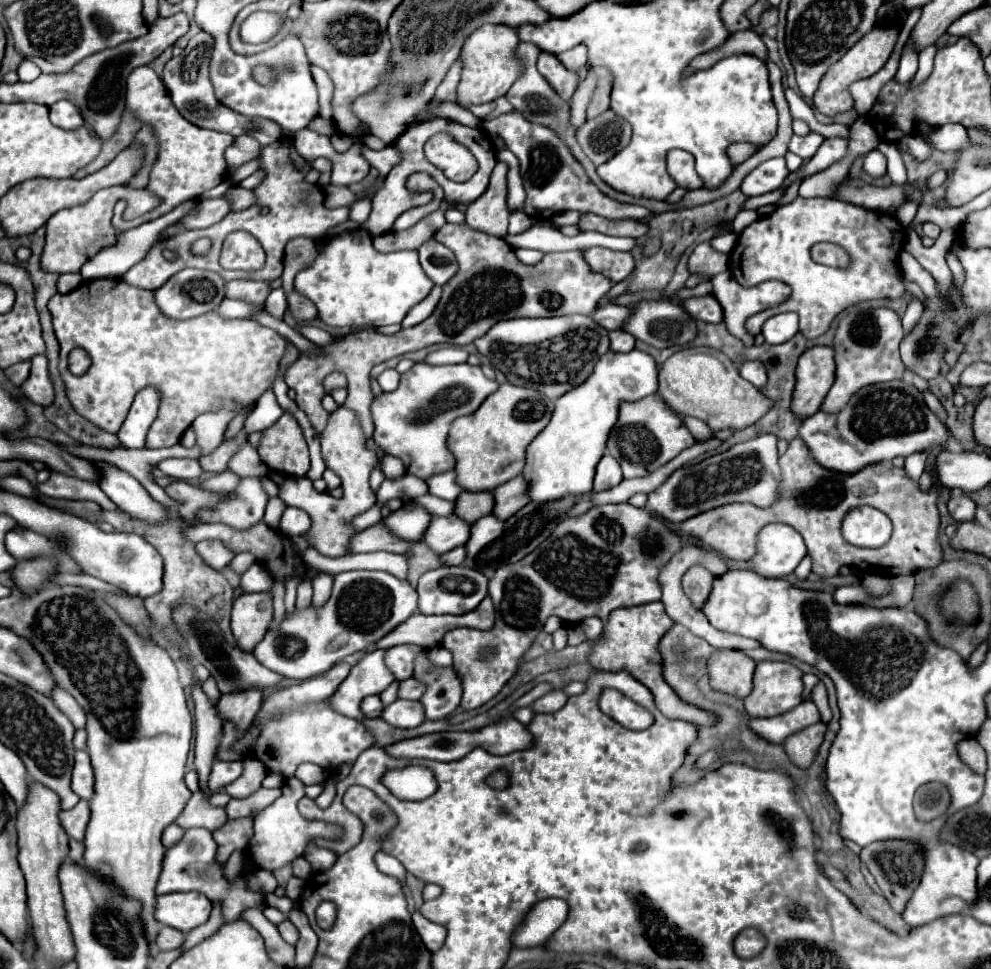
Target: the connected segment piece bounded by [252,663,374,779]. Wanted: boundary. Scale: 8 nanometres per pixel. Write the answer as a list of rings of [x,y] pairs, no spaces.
[[[338,663],[322,675],[270,693],[258,713],[262,733],[252,747],[252,757],[260,759],[268,771],[282,773],[286,779],[292,777],[296,767],[306,761],[324,769],[336,769],[340,763],[356,761],[364,749],[374,745],[374,737],[360,721],[344,717],[324,703],[348,677],[348,673],[350,665]]]

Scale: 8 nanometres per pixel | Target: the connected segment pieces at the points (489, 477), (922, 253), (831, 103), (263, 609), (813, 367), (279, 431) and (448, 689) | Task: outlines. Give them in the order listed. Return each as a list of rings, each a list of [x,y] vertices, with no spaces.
[[[504,383],[496,395],[490,395],[478,411],[468,417],[460,417],[452,423],[448,433],[448,451],[456,459],[456,483],[470,493],[494,491],[498,485],[520,475],[524,467],[524,451],[528,443],[548,425],[554,411],[554,403],[542,397],[534,389],[516,387]]]
[[[914,229],[908,231],[908,241],[904,245],[904,249],[916,257],[916,261],[928,269],[932,273],[934,279],[938,279],[938,285],[942,283],[944,289],[950,285],[948,279],[952,279],[952,273],[946,265],[946,253],[952,247],[952,243],[956,241],[956,229],[942,229],[940,237],[936,239],[936,243],[932,247],[924,247],[920,243],[920,237]]]
[[[876,25],[868,35],[864,35],[864,39],[860,39],[860,43],[856,43],[842,59],[840,63],[832,65],[830,71],[822,77],[822,83],[818,87],[818,91],[814,93],[814,105],[820,113],[828,115],[828,117],[834,117],[842,111],[848,111],[852,109],[854,101],[852,101],[852,95],[848,93],[848,85],[858,81],[858,79],[866,79],[870,75],[874,75],[876,71],[880,71],[884,67],[884,63],[888,61],[888,57],[892,55],[892,49],[896,45],[896,39],[898,39],[898,27],[896,25]]]
[[[244,593],[232,605],[230,629],[242,651],[254,651],[272,621],[270,593]]]
[[[810,347],[800,355],[796,367],[796,387],[790,411],[804,419],[820,409],[824,395],[834,383],[834,351],[832,347]]]
[[[288,411],[266,431],[258,443],[258,455],[276,473],[304,477],[310,469],[308,445],[296,417]]]
[[[422,649],[420,655],[416,655],[414,679],[420,679],[420,683],[424,683],[426,687],[420,699],[420,703],[426,709],[426,719],[444,719],[460,705],[462,691],[460,679],[456,679],[456,669],[436,667],[430,661],[426,649]]]

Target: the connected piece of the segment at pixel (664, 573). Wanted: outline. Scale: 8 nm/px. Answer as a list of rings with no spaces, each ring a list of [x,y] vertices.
[[[686,546],[680,552],[675,554],[665,568],[661,570],[658,577],[662,589],[661,602],[664,605],[667,615],[670,615],[670,619],[672,619],[674,623],[682,623],[682,625],[686,625],[694,635],[706,639],[714,649],[740,649],[740,651],[746,651],[746,649],[756,649],[756,647],[760,647],[760,643],[756,643],[754,639],[744,639],[744,637],[740,637],[740,635],[722,633],[722,631],[714,629],[714,627],[710,625],[710,621],[706,619],[706,615],[704,615],[702,611],[696,611],[696,609],[690,605],[690,601],[682,589],[681,580],[686,568],[690,568],[695,564],[702,564],[710,570],[714,576],[723,575],[728,569],[727,560],[715,551],[709,549]]]

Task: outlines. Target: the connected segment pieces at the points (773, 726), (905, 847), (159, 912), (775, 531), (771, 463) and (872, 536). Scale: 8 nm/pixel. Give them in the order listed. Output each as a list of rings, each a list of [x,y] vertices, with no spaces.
[[[802,701],[798,707],[794,707],[788,713],[766,717],[766,719],[752,719],[750,727],[764,739],[772,743],[784,743],[784,739],[808,725],[814,725],[820,721],[820,713],[812,701]]]
[[[844,840],[845,847],[848,847],[854,854],[859,855],[860,859],[866,863],[868,871],[874,875],[878,887],[882,889],[884,897],[888,899],[890,907],[898,913],[902,913],[902,909],[906,907],[912,891],[916,889],[916,885],[920,883],[922,877],[922,867],[924,867],[924,859],[922,853],[918,851],[916,845],[912,843],[902,843],[902,841],[878,841],[872,843],[868,847],[864,847],[861,852],[861,847],[850,840]]]
[[[168,893],[158,897],[154,907],[154,919],[162,925],[188,933],[194,927],[204,925],[210,917],[210,911],[212,903],[202,893]]]
[[[782,523],[762,527],[756,541],[756,553],[748,561],[748,569],[766,579],[788,577],[806,555],[800,533]]]
[[[764,433],[750,441],[738,443],[720,455],[708,457],[696,465],[676,469],[658,489],[648,493],[646,511],[670,523],[680,523],[702,511],[734,501],[746,501],[758,507],[768,507],[770,503],[774,503],[780,485],[776,443],[778,443],[776,435]]]
[[[854,507],[842,523],[842,535],[848,543],[858,547],[882,547],[892,533],[890,519],[874,507]]]

